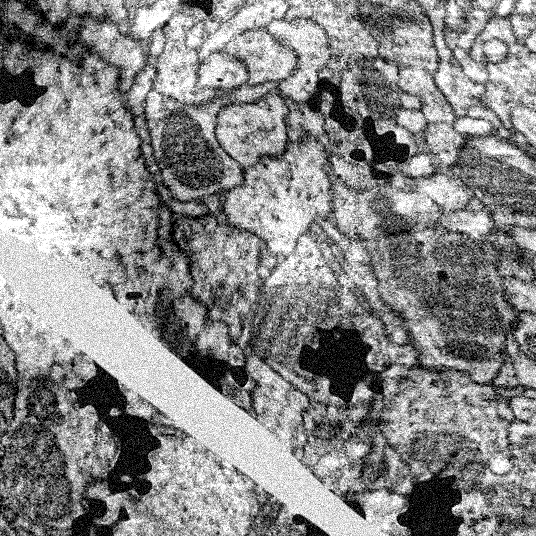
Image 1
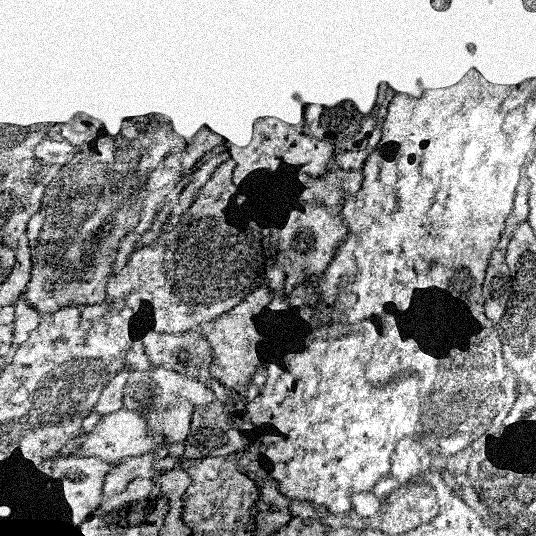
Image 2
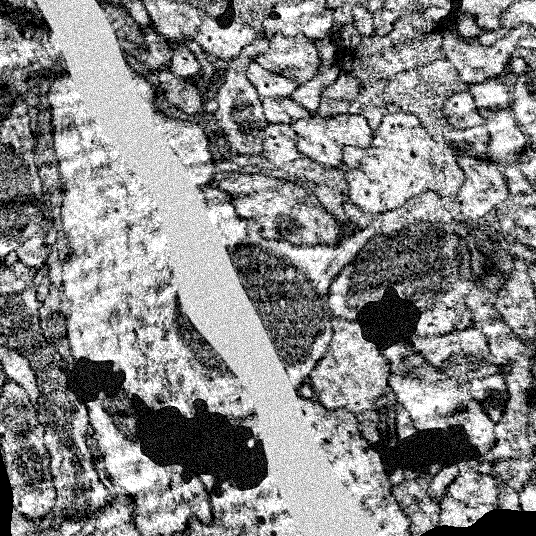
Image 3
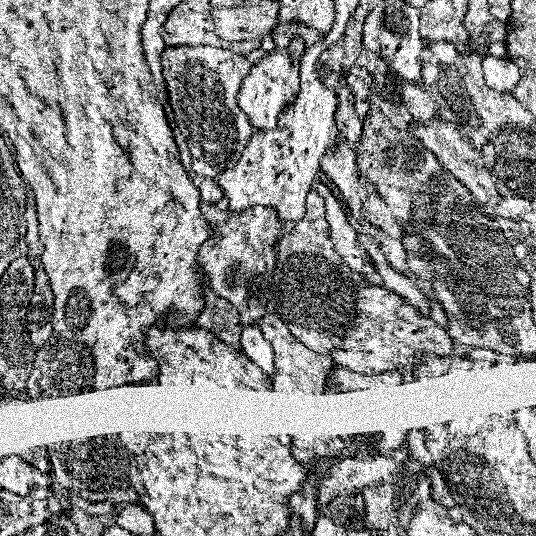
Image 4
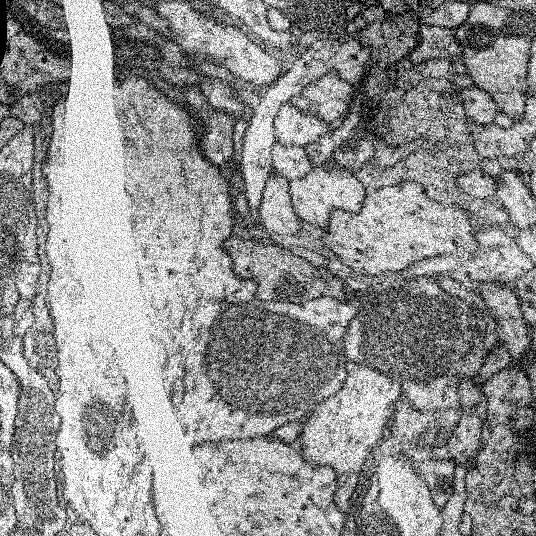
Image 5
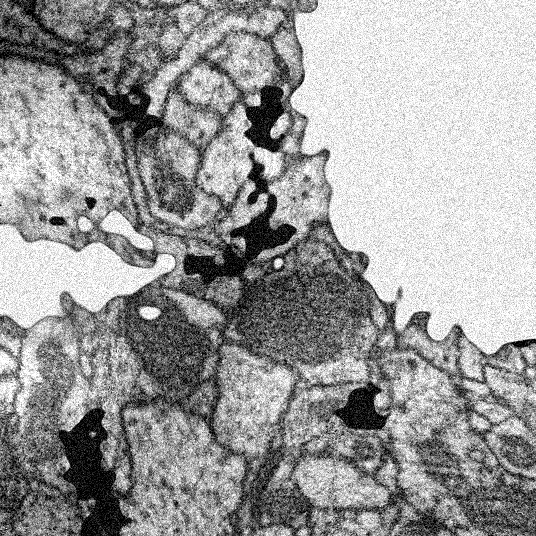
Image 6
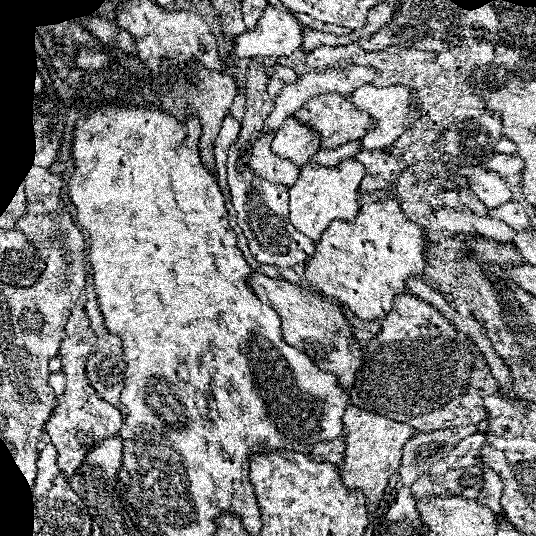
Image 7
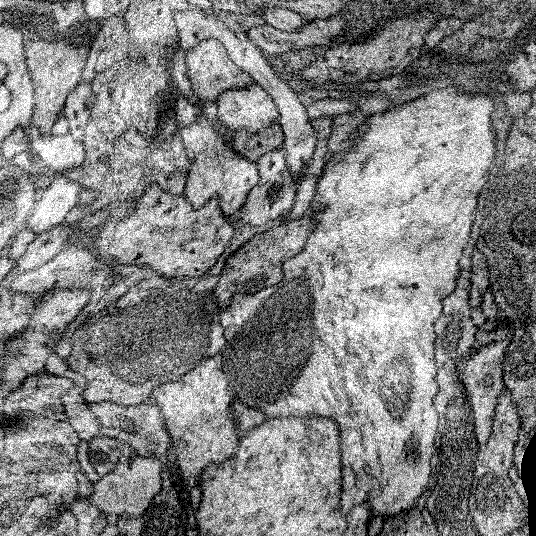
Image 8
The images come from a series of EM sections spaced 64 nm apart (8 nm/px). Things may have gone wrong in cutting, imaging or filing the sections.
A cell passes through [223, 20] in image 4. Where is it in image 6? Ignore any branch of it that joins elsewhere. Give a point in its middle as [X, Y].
[204, 88]

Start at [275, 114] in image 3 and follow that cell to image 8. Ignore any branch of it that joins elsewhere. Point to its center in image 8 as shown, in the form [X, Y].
[252, 147]

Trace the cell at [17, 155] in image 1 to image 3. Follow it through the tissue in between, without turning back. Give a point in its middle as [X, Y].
[151, 339]

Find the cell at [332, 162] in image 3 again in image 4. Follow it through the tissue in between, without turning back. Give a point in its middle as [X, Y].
[274, 84]

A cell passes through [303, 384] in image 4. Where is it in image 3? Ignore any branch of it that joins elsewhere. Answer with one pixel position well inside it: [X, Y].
[352, 377]

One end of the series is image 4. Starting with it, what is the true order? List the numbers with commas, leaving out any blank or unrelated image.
4, 2, 1, 7, 6, 8, 5, 3

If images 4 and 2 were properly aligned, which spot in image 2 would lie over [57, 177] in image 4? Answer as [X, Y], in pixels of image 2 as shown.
[497, 151]

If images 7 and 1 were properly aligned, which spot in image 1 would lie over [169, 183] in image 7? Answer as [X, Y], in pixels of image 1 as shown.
[71, 148]

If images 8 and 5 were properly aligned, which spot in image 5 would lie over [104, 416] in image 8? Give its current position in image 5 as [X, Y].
[442, 433]

